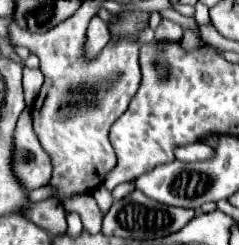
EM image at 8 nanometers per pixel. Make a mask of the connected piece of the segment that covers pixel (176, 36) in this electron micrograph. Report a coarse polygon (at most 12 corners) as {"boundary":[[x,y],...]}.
{"boundary":[[162,18],[154,40],[180,40],[180,24]]}

